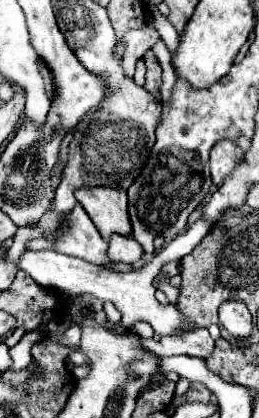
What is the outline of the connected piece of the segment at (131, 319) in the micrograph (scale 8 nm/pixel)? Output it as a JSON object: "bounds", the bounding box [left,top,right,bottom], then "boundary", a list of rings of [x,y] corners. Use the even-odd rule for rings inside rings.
{"bounds":[16,220,210,336],"boundary":[[[196,220],[186,232],[178,234],[170,244],[166,244],[166,248],[162,248],[158,254],[154,254],[152,262],[144,264],[142,268],[138,270],[132,270],[132,272],[112,272],[112,270],[106,270],[102,266],[96,266],[96,264],[90,264],[82,258],[74,258],[74,256],[66,256],[66,254],[60,254],[60,252],[52,252],[52,250],[40,250],[40,252],[34,252],[34,250],[26,250],[18,260],[16,260],[16,268],[26,272],[32,280],[36,280],[40,286],[44,288],[50,288],[54,292],[70,292],[70,294],[90,294],[102,302],[112,302],[124,316],[124,326],[134,326],[138,320],[146,320],[152,324],[154,332],[162,334],[162,336],[170,336],[174,332],[174,328],[182,328],[184,332],[184,322],[180,320],[180,312],[176,310],[174,304],[170,306],[160,306],[158,300],[154,298],[154,292],[156,288],[152,286],[152,280],[154,276],[160,272],[160,268],[166,264],[166,262],[180,262],[182,256],[190,254],[198,244],[200,240],[208,234],[208,228],[210,224],[204,222],[204,220]]]}

